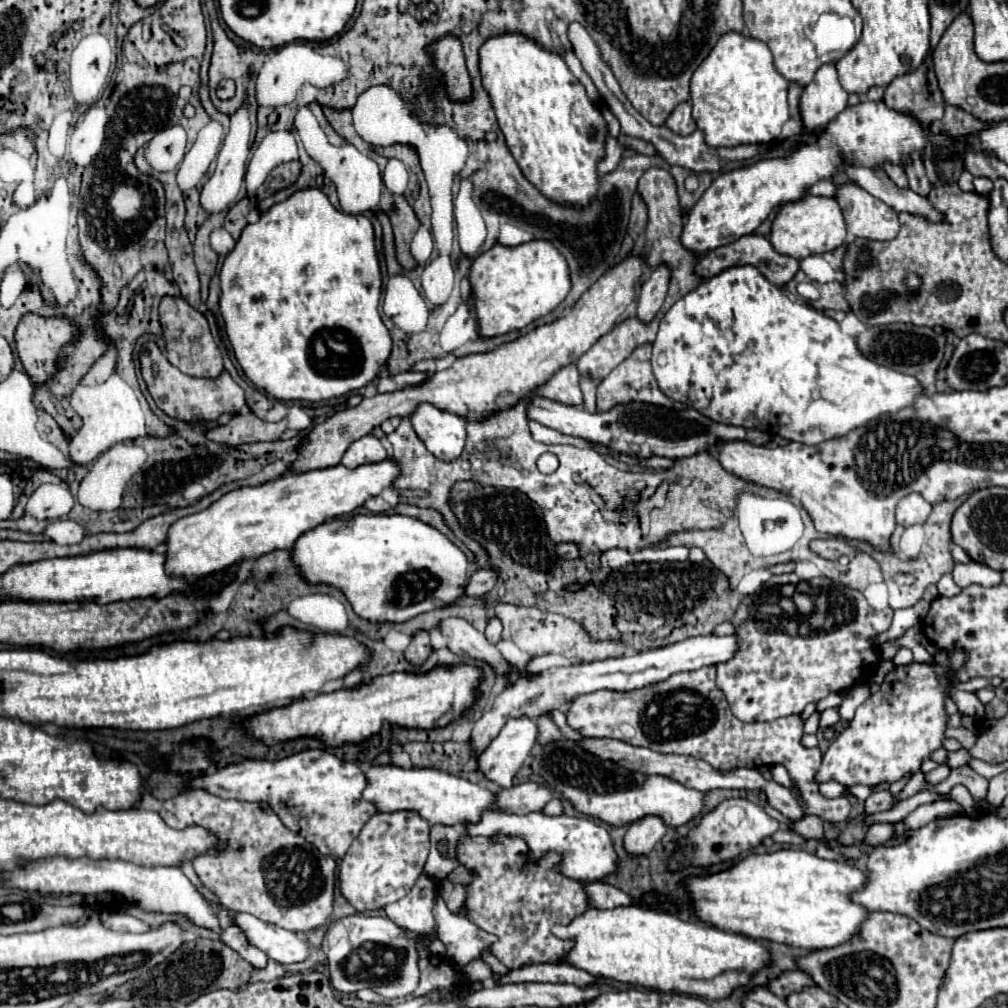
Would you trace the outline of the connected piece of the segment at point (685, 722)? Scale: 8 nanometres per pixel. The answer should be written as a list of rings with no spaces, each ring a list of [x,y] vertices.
[[[701,667],[695,671],[673,673],[665,681],[651,683],[647,687],[625,691],[625,693],[621,693],[621,691],[595,691],[589,695],[581,695],[571,703],[571,709],[567,713],[567,723],[585,737],[619,739],[619,741],[625,741],[629,745],[647,747],[647,749],[663,753],[663,755],[673,755],[673,753],[675,755],[691,755],[691,757],[707,761],[709,765],[717,767],[719,771],[729,771],[729,769],[737,769],[737,767],[759,769],[759,767],[781,763],[787,767],[791,781],[795,783],[793,795],[805,813],[819,815],[827,823],[843,823],[849,819],[849,813],[851,813],[851,803],[845,795],[841,795],[837,799],[827,799],[819,793],[819,783],[815,781],[815,777],[817,777],[819,767],[821,767],[821,751],[819,751],[819,747],[805,749],[799,743],[803,737],[803,725],[805,725],[801,715],[797,713],[797,715],[781,717],[781,719],[775,719],[769,723],[743,723],[743,721],[735,719],[733,713],[729,711],[729,705],[727,705],[723,691],[715,685],[715,667]]]

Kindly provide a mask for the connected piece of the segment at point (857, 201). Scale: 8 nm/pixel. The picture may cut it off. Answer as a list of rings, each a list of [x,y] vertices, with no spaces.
[[[841,185],[837,203],[843,209],[847,231],[855,237],[887,241],[899,233],[897,213],[857,185]]]

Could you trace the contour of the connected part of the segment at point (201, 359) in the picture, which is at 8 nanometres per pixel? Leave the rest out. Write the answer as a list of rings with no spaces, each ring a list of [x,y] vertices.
[[[165,297],[159,305],[161,315],[161,327],[163,337],[167,337],[167,359],[185,375],[191,377],[219,377],[223,373],[223,357],[219,353],[219,347],[215,345],[207,319],[185,299],[181,297]]]

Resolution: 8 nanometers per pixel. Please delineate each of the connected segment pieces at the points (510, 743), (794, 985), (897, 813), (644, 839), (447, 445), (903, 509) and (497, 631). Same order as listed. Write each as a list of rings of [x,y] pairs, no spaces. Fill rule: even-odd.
[[[509,719],[501,733],[489,743],[489,747],[477,755],[477,769],[487,781],[509,789],[515,773],[527,761],[531,747],[537,739],[537,725],[533,719]]]
[[[787,971],[781,977],[777,977],[773,983],[769,983],[769,989],[777,997],[785,999],[787,995],[801,991],[803,987],[813,987],[813,985],[817,985],[817,983],[807,973],[803,973],[803,971]]]
[[[921,791],[901,803],[897,803],[893,809],[885,811],[885,813],[877,813],[877,815],[869,815],[867,821],[869,823],[881,823],[881,821],[903,821],[909,813],[913,813],[919,805],[923,803],[931,803],[933,795],[939,795],[939,793],[929,793],[929,791]]]
[[[647,815],[637,819],[625,833],[625,849],[633,855],[645,855],[649,853],[655,843],[663,839],[667,833],[667,825],[657,815]]]
[[[419,403],[409,419],[419,439],[437,459],[453,461],[461,455],[467,425],[463,417],[443,411],[431,403]]]
[[[909,493],[897,503],[897,523],[903,527],[925,523],[929,513],[931,503],[927,503],[919,493]]]
[[[491,617],[489,619],[489,625],[485,629],[485,637],[489,639],[489,643],[497,643],[501,639],[501,621],[497,617]]]

